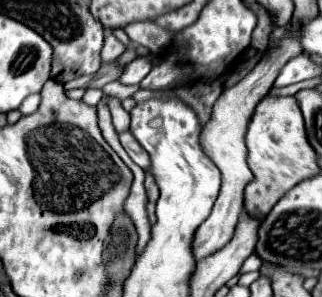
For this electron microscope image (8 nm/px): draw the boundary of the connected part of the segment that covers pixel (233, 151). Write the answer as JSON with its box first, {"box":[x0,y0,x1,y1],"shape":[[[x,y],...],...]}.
{"box":[192,35,302,259],"shape":[[[286,35],[280,43],[278,49],[270,51],[268,55],[264,55],[260,59],[260,63],[240,81],[236,83],[234,87],[226,89],[220,99],[216,101],[214,105],[214,113],[212,113],[212,119],[206,123],[204,131],[202,131],[202,147],[206,151],[206,155],[216,163],[216,167],[220,169],[222,173],[222,187],[220,187],[220,195],[212,207],[212,213],[210,217],[196,229],[194,233],[194,241],[192,241],[192,253],[194,253],[194,259],[204,259],[208,257],[210,253],[216,253],[220,251],[234,235],[234,229],[236,229],[236,223],[240,219],[240,215],[244,213],[244,207],[242,207],[242,193],[244,193],[244,187],[248,185],[248,181],[252,179],[252,171],[248,169],[248,163],[246,163],[246,145],[244,145],[244,133],[246,133],[246,125],[254,113],[254,107],[258,105],[258,101],[262,97],[266,97],[266,93],[270,91],[280,67],[290,59],[290,57],[296,57],[298,53],[302,53],[300,49],[300,39],[298,37],[292,37],[292,35]]]}

